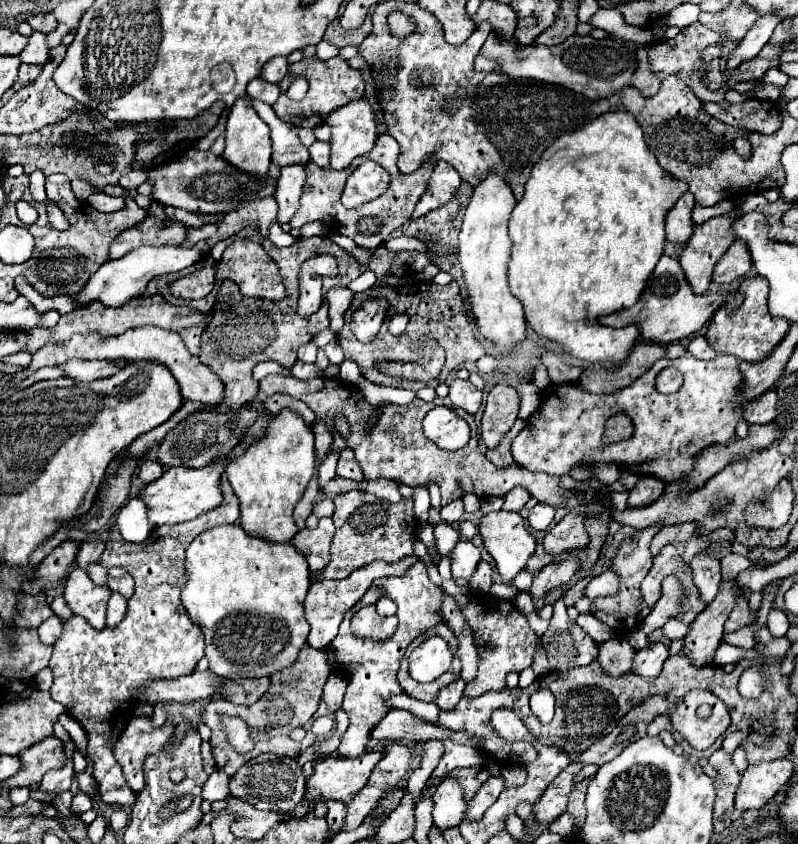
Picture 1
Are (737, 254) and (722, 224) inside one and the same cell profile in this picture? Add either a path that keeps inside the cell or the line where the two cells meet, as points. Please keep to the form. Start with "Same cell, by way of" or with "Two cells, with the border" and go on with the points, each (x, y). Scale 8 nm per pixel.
Two cells, with the border (711, 282), (714, 267), (734, 241)

